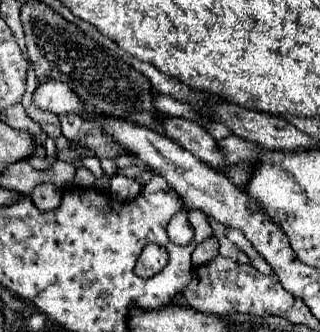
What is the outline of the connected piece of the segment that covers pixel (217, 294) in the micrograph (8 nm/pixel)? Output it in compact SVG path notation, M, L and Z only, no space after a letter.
M218 255L210 263L192 269L192 281L182 291L186 303L202 313L228 315L228 313L248 313L248 315L282 315L294 303L292 293L288 293L280 281L272 275L262 275L252 265L236 263L234 259Z

